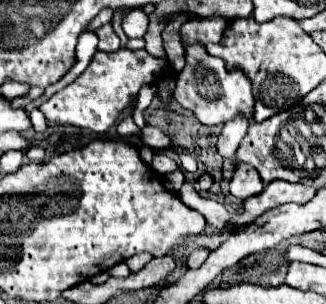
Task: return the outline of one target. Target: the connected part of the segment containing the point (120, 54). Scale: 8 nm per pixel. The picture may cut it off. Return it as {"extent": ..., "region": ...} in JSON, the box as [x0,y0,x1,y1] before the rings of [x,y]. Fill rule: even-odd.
{"extent":[38,48,172,132],"region":[[[120,48],[112,54],[96,52],[88,68],[72,84],[40,104],[38,110],[52,124],[70,124],[92,132],[106,132],[112,124],[116,124],[118,114],[130,104],[130,98],[138,94],[142,84],[158,82],[170,74],[172,68],[168,68],[168,62],[150,56],[146,50],[132,52],[128,48]]]}

